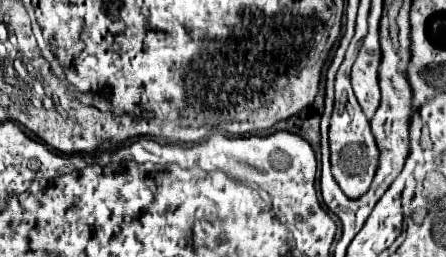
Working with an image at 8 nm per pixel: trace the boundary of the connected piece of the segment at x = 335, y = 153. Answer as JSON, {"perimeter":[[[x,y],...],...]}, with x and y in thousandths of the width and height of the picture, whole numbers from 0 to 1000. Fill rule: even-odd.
{"perimeter":[[[791,152],[774,237],[765,245],[760,276],[756,276],[756,307],[751,307],[751,424],[747,424],[747,455],[742,455],[742,502],[738,502],[738,549],[742,549],[742,665],[751,704],[760,712],[760,728],[769,735],[769,751],[783,774],[805,774],[809,759],[823,751],[823,735],[832,728],[836,681],[845,665],[850,642],[850,572],[841,556],[841,533],[832,518],[832,479],[818,455],[818,440],[809,432],[800,377],[791,362],[787,339],[787,261],[796,245],[796,222],[809,191],[809,160]]]}

